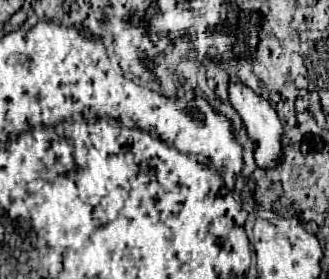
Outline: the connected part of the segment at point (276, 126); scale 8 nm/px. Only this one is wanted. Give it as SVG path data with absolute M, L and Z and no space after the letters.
M230 84L230 102L240 114L244 128L248 132L248 138L254 142L254 160L260 170L272 170L278 166L282 158L282 134L284 128L276 116L276 110L270 106L270 102L258 94L254 94L248 86L244 84Z

